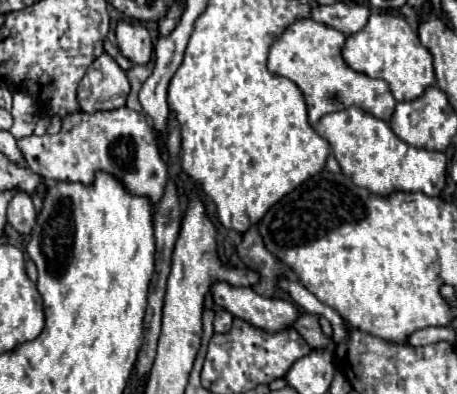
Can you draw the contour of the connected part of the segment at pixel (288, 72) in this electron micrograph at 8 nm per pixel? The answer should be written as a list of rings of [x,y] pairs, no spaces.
[[[311,18],[295,20],[285,28],[285,32],[269,48],[267,68],[275,76],[285,76],[299,86],[305,96],[309,122],[315,124],[321,116],[331,112],[341,112],[349,106],[359,106],[365,112],[389,120],[395,108],[395,98],[389,90],[389,84],[379,78],[369,78],[351,70],[341,58],[341,48],[345,44],[345,34],[333,26],[315,22]]]

